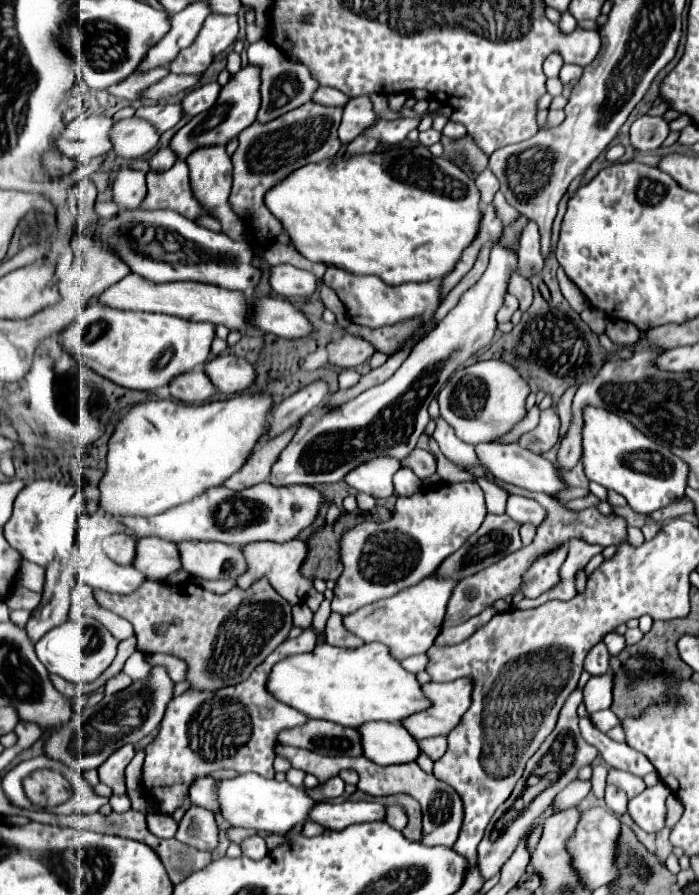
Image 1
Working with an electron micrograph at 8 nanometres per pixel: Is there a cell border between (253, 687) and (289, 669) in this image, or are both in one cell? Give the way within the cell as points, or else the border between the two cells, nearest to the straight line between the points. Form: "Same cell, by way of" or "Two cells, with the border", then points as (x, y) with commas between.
Two cells, with the border (284, 703), (280, 702), (272, 693), (269, 693), (267, 681), (272, 673), (272, 668), (278, 662), (284, 661), (293, 655), (312, 653)

